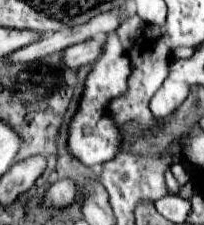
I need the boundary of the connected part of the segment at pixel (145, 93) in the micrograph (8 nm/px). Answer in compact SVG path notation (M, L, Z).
M157 61L151 65L147 63L133 65L127 93L119 99L113 99L109 105L113 119L117 123L139 121L141 129L153 129L155 117L151 115L147 103L153 97L153 93L161 87L167 73L169 73L169 61Z

